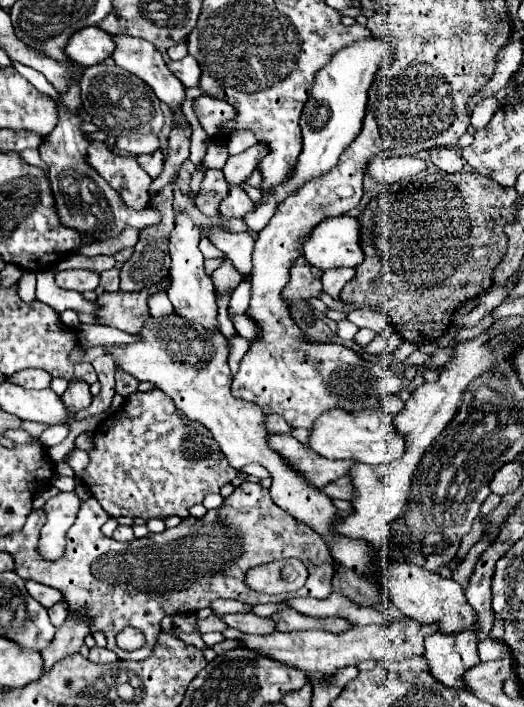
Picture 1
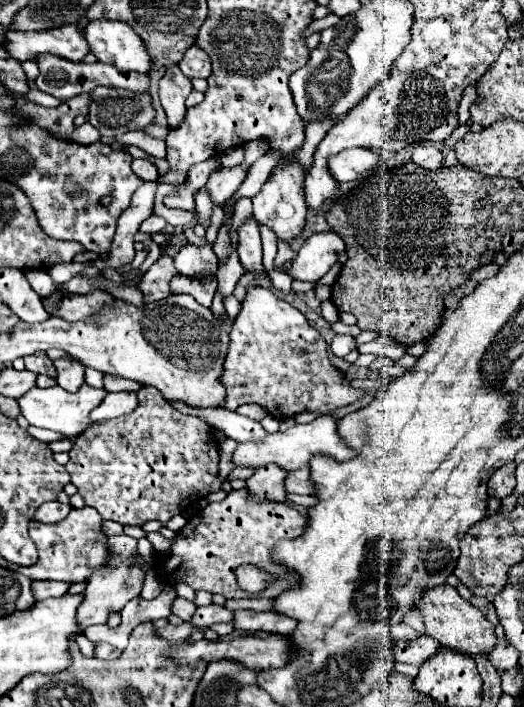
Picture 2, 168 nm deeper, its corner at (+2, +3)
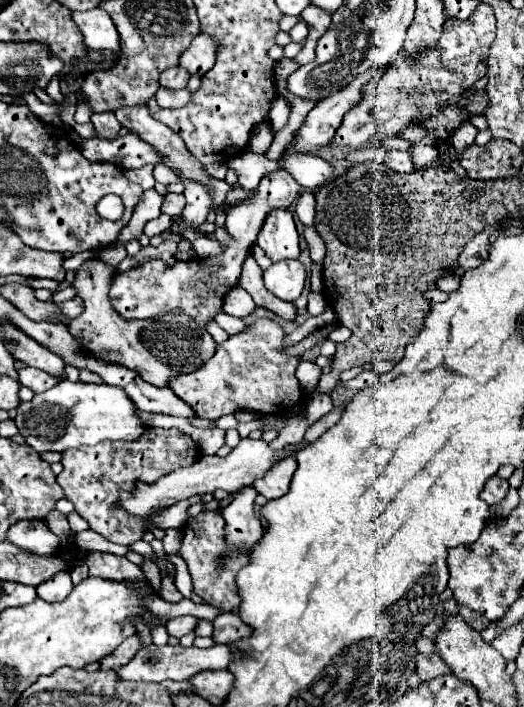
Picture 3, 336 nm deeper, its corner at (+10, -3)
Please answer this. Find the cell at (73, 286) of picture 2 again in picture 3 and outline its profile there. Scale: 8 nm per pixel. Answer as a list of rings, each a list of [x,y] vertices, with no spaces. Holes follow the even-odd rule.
[[[73,297],[73,299],[65,301],[65,303],[61,305],[61,311],[67,315],[67,319],[73,319],[73,317],[77,317],[77,315],[83,311],[81,297]]]

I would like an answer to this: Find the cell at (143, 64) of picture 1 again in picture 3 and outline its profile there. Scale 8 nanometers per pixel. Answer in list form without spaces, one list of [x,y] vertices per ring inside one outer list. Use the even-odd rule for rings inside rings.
[[[91,9],[85,13],[73,13],[73,21],[83,33],[85,47],[89,47],[89,59],[97,63],[101,51],[121,51],[119,33],[103,9]]]

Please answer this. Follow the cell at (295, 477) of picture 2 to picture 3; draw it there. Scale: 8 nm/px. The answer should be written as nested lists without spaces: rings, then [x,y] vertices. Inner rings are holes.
[[[287,457],[287,459],[279,461],[263,479],[257,479],[257,483],[253,483],[253,485],[267,499],[283,497],[289,491],[289,483],[291,483],[291,477],[293,477],[295,469],[297,469],[295,459]]]

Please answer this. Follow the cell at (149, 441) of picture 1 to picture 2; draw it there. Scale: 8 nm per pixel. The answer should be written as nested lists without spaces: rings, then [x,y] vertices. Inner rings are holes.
[[[141,387],[137,395],[139,407],[131,415],[105,419],[77,437],[73,441],[73,449],[69,451],[71,459],[65,467],[85,505],[97,509],[103,521],[143,527],[153,519],[167,523],[173,515],[183,513],[189,505],[201,501],[213,491],[219,491],[223,481],[217,477],[219,445],[209,425],[197,417],[177,413],[177,409],[173,409],[153,387]]]

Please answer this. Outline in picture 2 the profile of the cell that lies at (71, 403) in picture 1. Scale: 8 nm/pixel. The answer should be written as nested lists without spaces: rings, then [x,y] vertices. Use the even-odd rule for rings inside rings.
[[[57,359],[53,361],[55,369],[57,369],[57,383],[75,393],[83,383],[85,383],[85,367],[79,365],[77,361],[73,359]]]

